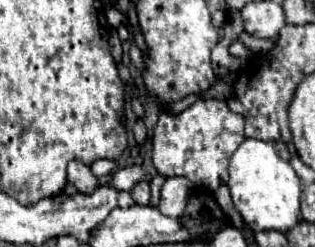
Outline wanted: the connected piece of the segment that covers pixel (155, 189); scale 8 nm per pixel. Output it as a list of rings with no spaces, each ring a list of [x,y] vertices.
[[[156,174],[151,183],[150,183],[150,190],[151,190],[151,198],[149,205],[152,207],[157,207],[160,201],[160,191],[162,188],[162,185],[165,181],[165,177]]]

